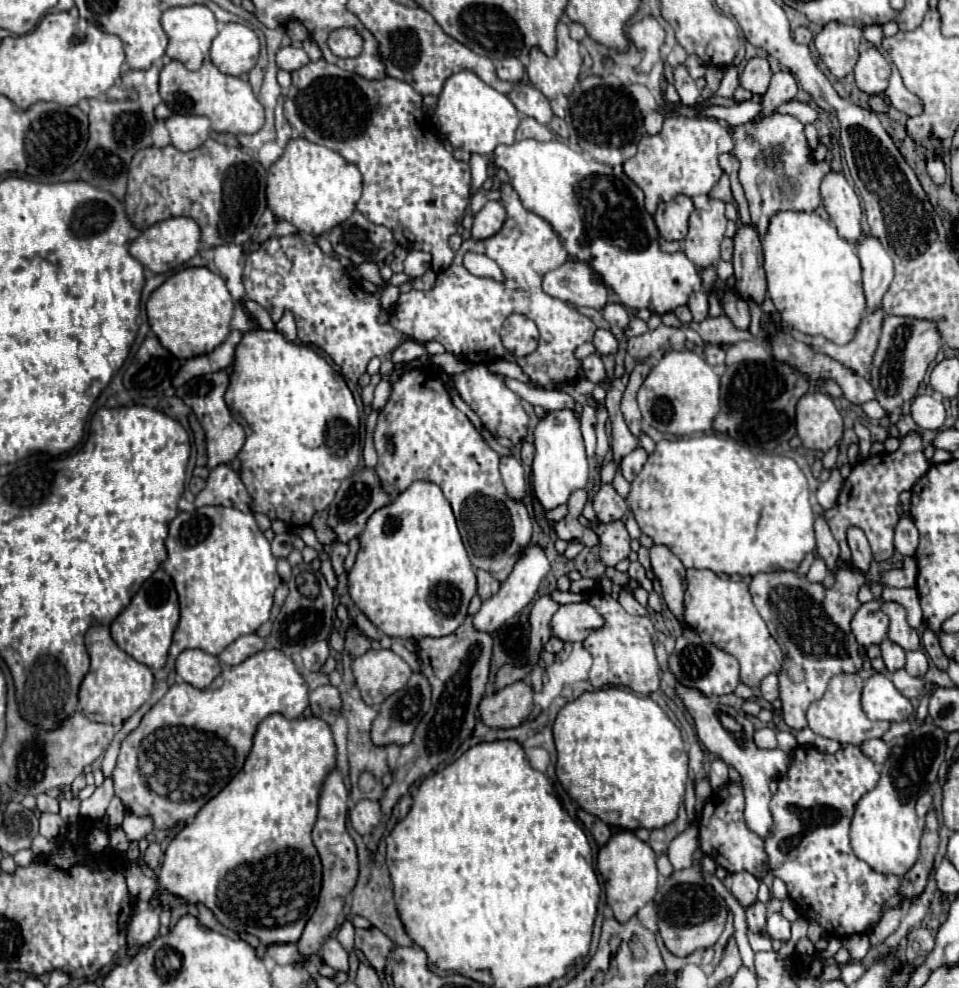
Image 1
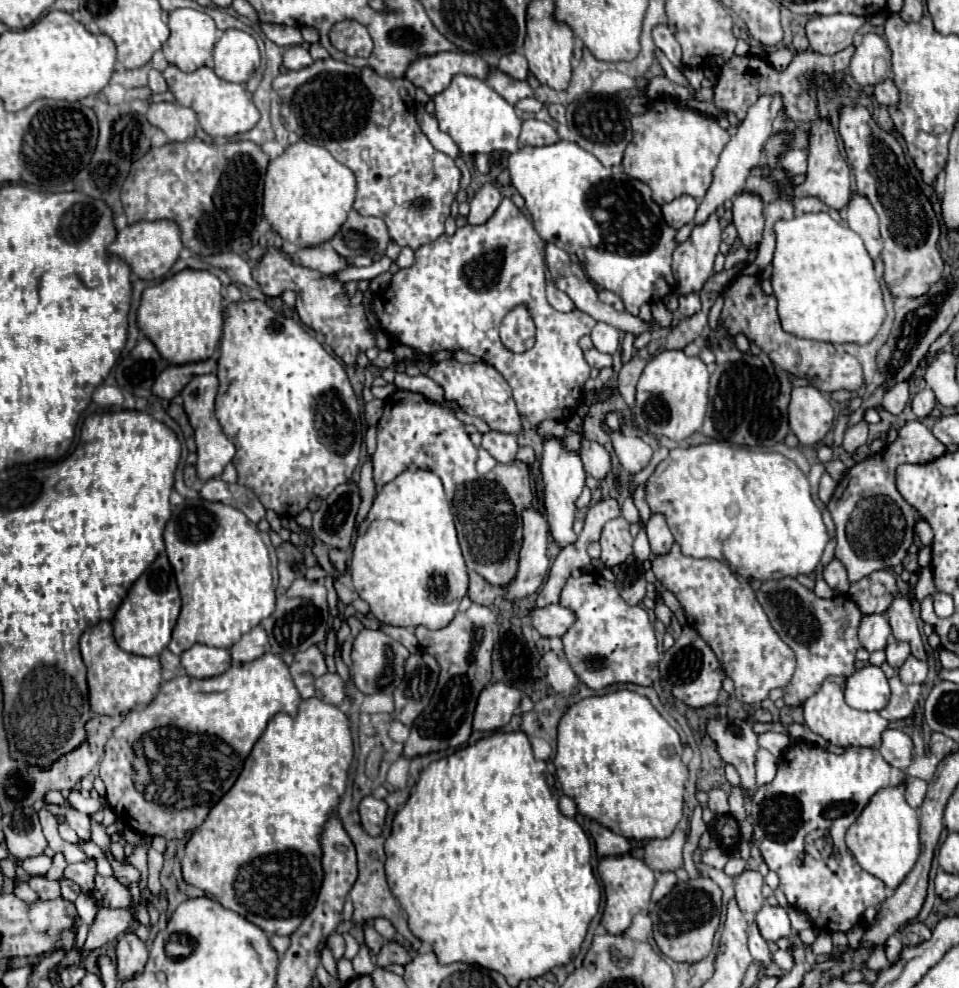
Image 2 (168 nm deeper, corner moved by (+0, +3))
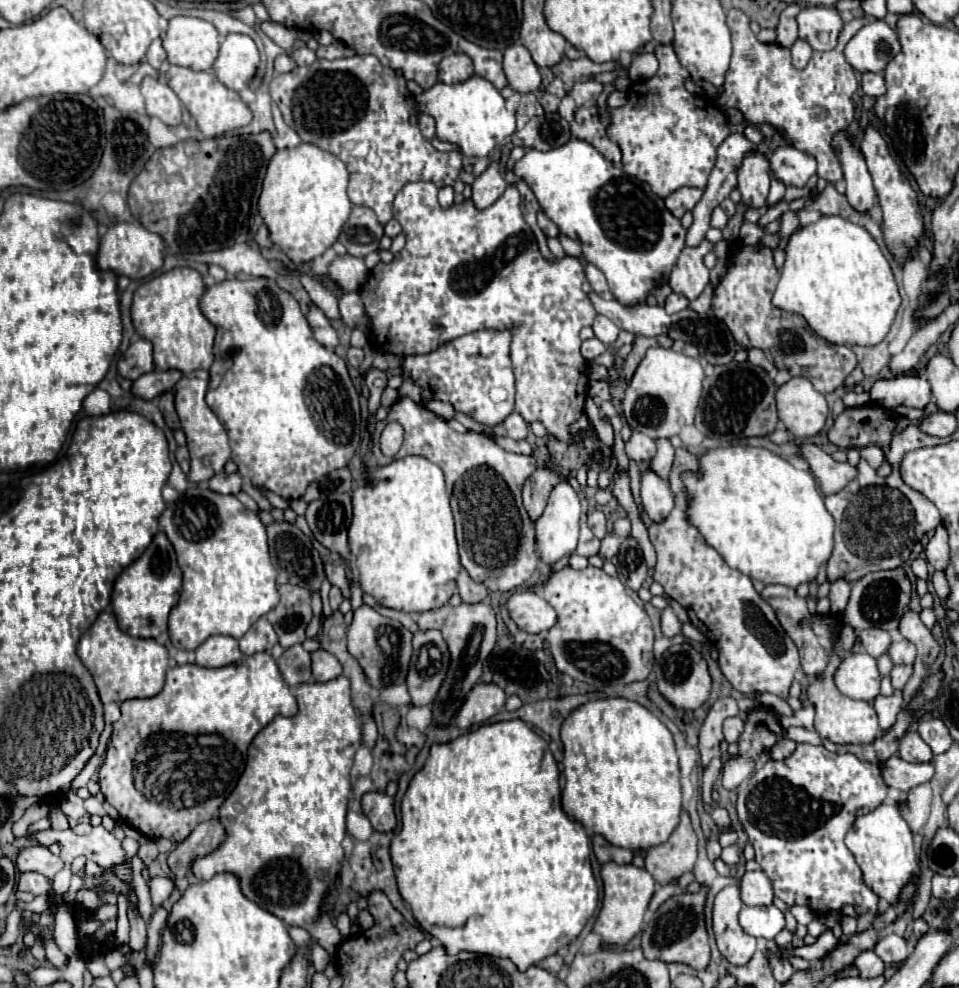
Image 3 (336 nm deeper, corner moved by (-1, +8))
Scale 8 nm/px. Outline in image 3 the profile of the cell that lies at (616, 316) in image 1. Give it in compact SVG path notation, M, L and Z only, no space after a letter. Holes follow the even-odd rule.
M590 263L586 265L586 273L588 273L588 281L590 281L592 289L594 289L600 297L604 297L604 299L612 299L612 293L610 293L610 289L608 289L608 283L606 283L604 273L602 273L598 267L590 265Z

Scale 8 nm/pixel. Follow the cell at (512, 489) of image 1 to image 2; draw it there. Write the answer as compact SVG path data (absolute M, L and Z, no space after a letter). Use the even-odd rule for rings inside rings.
M489 432L483 436L481 444L497 462L501 464L511 464L517 454L517 436L513 434L499 434L499 432Z

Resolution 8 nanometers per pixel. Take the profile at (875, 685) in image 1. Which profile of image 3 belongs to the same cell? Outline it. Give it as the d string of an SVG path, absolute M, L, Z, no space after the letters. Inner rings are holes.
M850 653L834 673L838 691L850 699L872 701L880 693L880 675L876 659L868 653Z

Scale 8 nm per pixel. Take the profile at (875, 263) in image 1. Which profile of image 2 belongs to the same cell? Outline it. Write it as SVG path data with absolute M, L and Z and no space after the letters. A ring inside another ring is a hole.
M855 194L847 206L847 224L853 232L857 232L869 252L869 256L873 258L873 262L877 264L883 252L883 240L879 234L879 220L877 214L873 210L873 206L867 202L867 198Z

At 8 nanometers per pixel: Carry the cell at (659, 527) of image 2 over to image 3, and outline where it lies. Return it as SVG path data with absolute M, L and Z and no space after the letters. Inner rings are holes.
M646 469L640 481L642 481L640 497L646 513L650 515L652 521L662 521L672 511L674 505L674 497L668 487L668 481L656 475L652 469Z

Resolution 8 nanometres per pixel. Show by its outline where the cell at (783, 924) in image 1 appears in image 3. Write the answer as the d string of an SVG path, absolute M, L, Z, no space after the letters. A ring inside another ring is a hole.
M744 905L738 915L740 927L746 935L762 937L762 939L774 939L786 925L784 913L776 909L774 905L768 907L748 907Z

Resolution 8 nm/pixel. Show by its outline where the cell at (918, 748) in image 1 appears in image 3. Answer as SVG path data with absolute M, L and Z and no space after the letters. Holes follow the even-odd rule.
M880 805L872 813L858 817L852 829L846 835L846 847L856 857L858 867L862 869L864 883L880 897L886 899L890 905L900 901L902 889L912 881L918 871L916 851L914 851L914 837L904 821L898 805Z

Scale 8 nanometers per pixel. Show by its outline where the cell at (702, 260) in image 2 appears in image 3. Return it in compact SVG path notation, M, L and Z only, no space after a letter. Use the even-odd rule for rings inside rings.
M706 239L696 249L690 249L690 247L682 249L682 253L670 273L670 281L668 281L668 285L672 287L674 293L684 295L686 299L694 301L704 291L704 287L710 279L708 277L710 271L704 267L702 259L708 251L712 251L712 243Z

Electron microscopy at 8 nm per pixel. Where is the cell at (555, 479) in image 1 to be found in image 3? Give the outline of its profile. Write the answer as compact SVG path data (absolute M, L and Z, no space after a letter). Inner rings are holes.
M562 481L560 485L556 485L556 489L552 489L548 505L534 525L536 527L536 553L542 563L554 565L564 555L570 555L576 551L578 533L580 533L580 515L582 515L582 509L580 509L580 499L576 491L572 489L568 481Z

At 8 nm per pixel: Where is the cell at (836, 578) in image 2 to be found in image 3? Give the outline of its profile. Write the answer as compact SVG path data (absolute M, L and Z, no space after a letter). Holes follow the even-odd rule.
M844 579L834 581L832 587L830 587L830 595L828 595L828 599L830 599L830 603L832 603L830 613L834 613L834 615L842 615L844 609L846 609L848 597L850 597L850 583L846 583Z

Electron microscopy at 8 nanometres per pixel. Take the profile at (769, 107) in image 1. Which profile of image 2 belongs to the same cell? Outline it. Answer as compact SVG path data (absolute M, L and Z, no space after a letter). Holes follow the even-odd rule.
M781 94L761 96L753 106L749 106L749 110L747 110L743 122L739 124L737 134L729 140L729 144L725 146L725 150L723 150L723 154L721 154L721 158L719 158L719 166L715 168L713 184L711 184L711 188L707 190L703 202L701 202L699 208L697 208L697 214L695 214L695 222L697 222L697 224L703 224L711 212L715 212L719 206L723 206L725 200L729 200L729 198L733 198L735 194L741 192L741 188L743 188L743 184L745 184L745 178L747 178L747 176L751 174L751 170L753 170L755 166L759 166L761 160L763 160L763 154L761 154L763 144L765 144L765 140L769 138L769 134L773 132L771 124L773 124L773 120L777 118L777 114L779 114L781 108L783 108L783 98L781 98Z

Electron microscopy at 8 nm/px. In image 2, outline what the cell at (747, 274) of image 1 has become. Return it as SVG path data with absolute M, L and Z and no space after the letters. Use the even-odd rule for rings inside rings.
M739 194L733 202L733 226L737 228L739 240L751 252L759 246L763 234L763 202L751 194Z

